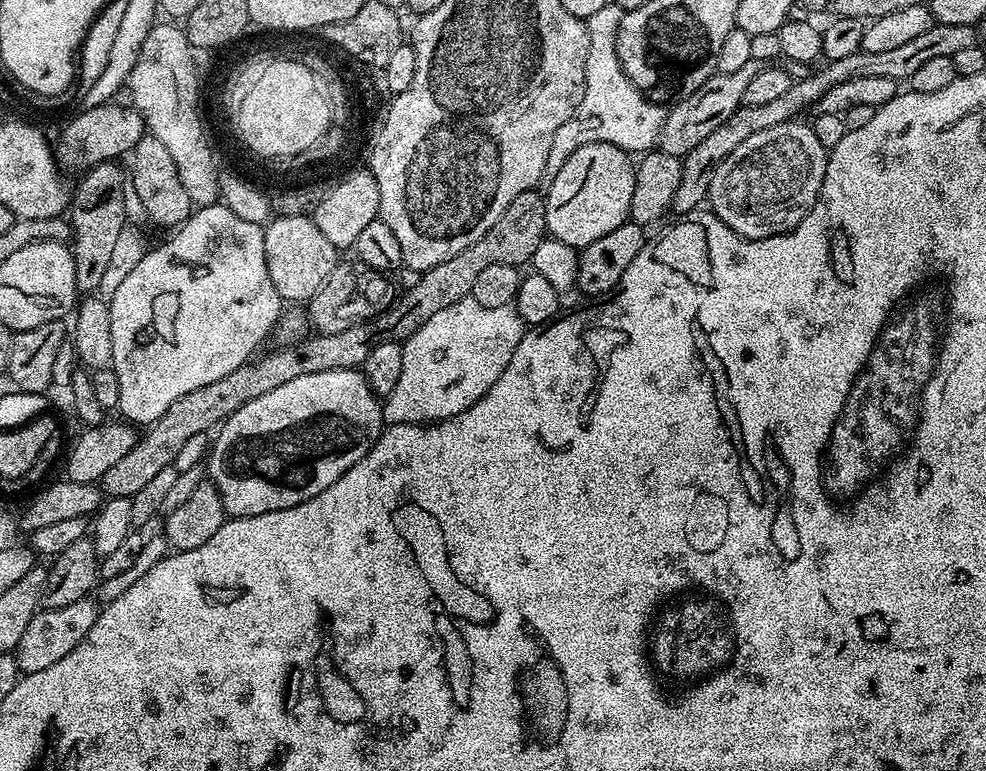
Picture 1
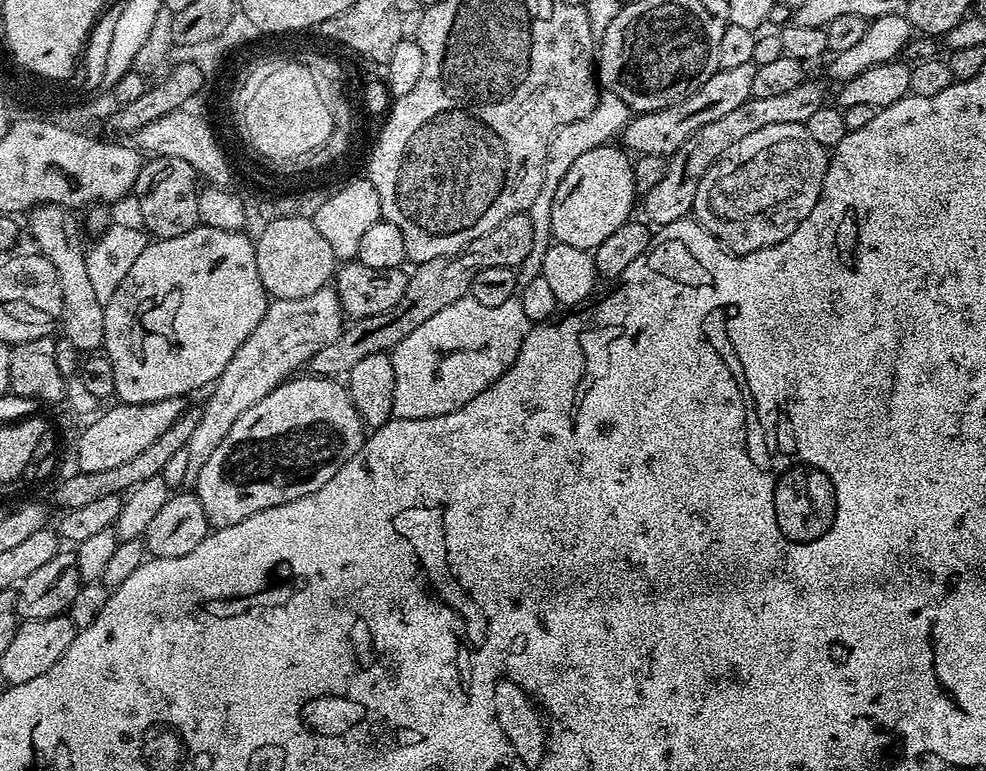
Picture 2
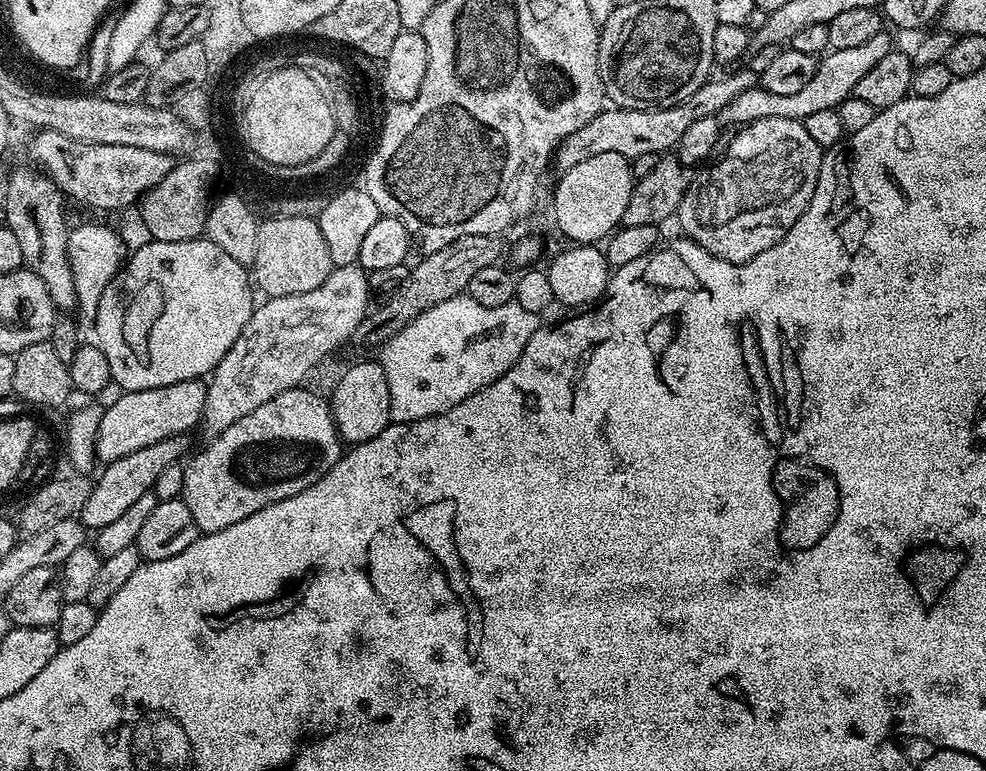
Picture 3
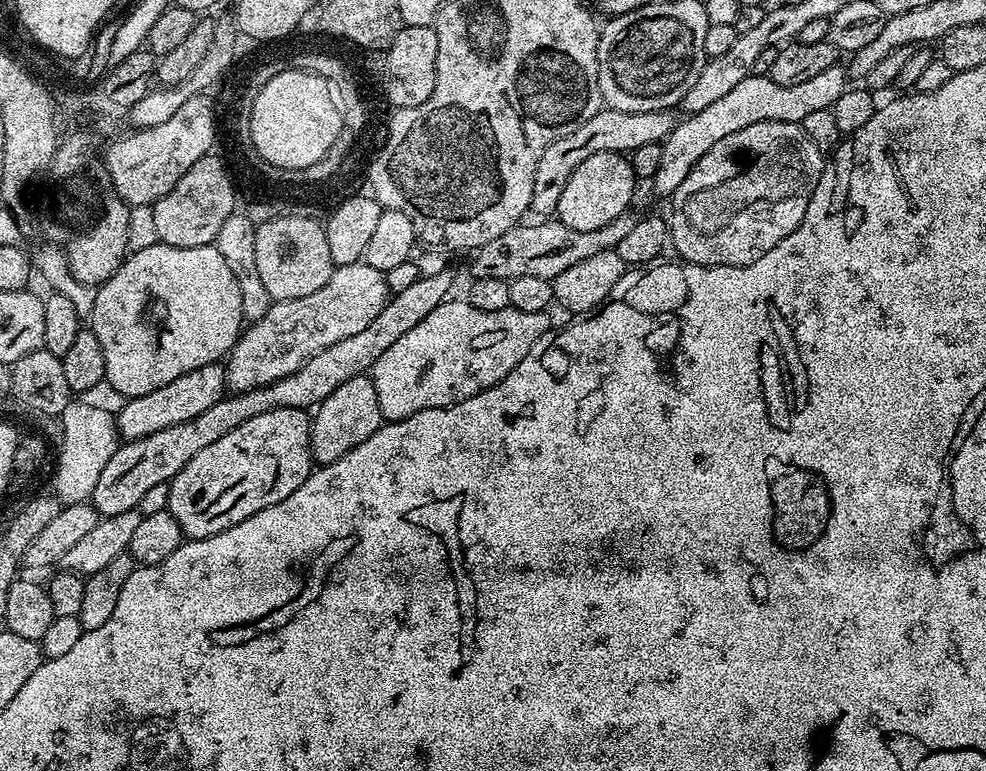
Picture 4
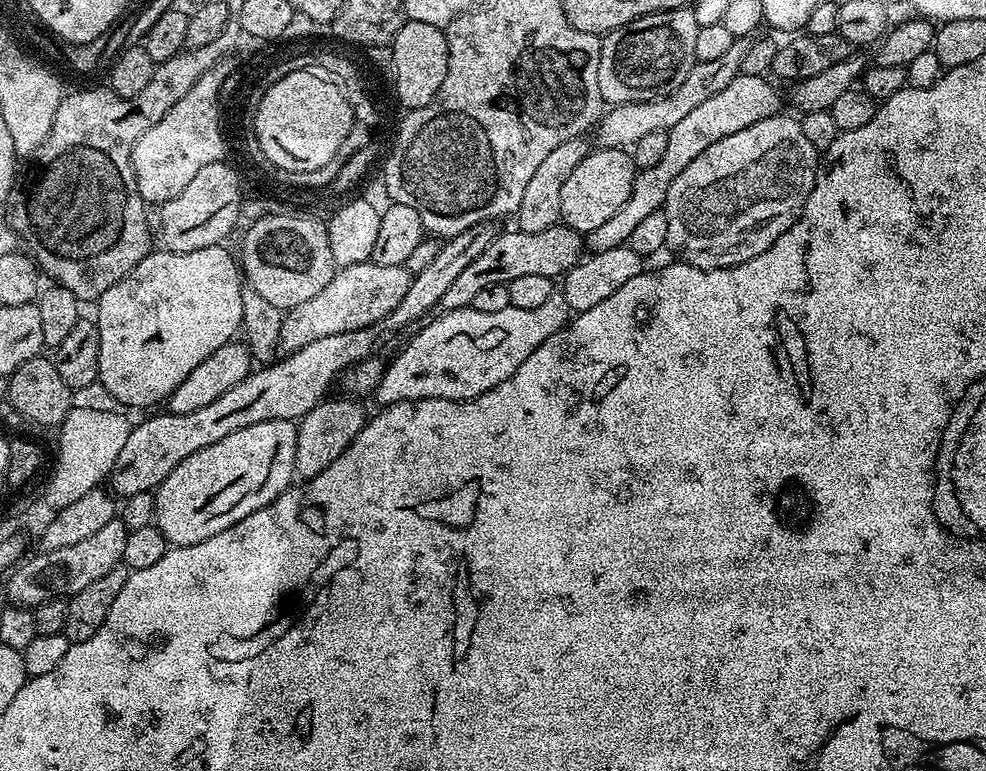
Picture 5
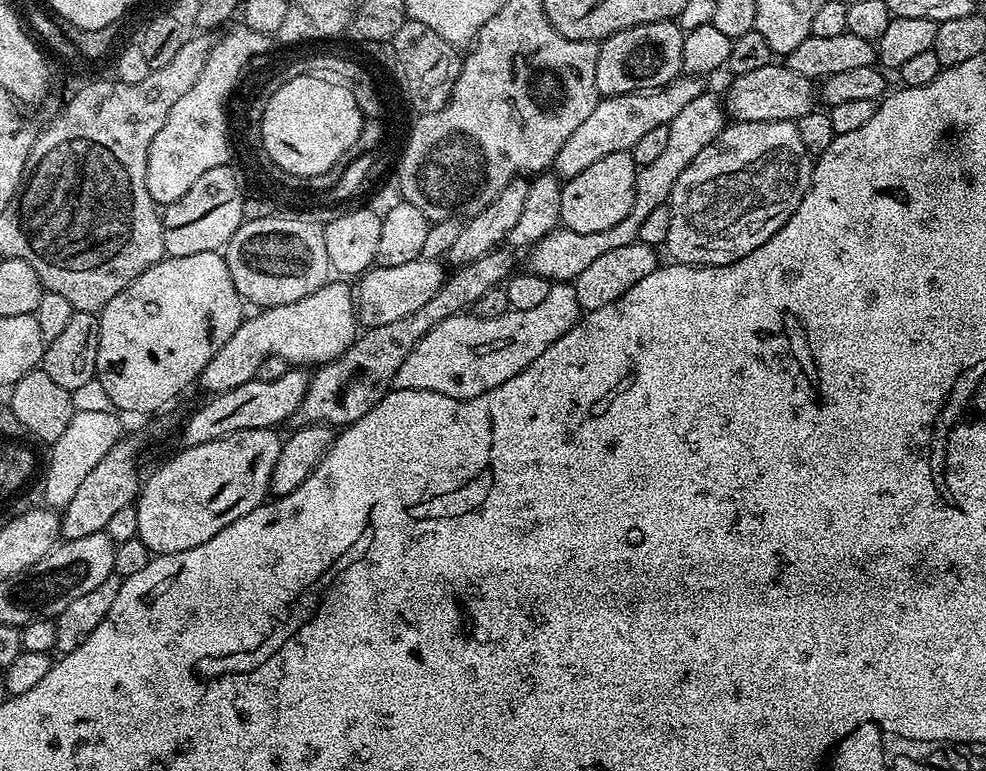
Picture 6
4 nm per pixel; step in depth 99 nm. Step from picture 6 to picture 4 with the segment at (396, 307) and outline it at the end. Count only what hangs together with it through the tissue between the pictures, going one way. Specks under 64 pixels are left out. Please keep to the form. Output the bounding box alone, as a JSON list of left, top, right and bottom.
[226,262,389,394]

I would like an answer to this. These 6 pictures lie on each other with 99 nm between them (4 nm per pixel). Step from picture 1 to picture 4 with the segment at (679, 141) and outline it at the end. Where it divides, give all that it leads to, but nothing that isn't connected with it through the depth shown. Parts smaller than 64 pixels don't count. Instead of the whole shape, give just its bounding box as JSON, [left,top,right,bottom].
[532,107,678,218]

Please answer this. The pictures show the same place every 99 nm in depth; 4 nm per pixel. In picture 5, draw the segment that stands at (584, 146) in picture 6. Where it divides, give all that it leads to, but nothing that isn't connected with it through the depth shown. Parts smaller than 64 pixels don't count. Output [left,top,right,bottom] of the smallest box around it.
[595,38,749,148]

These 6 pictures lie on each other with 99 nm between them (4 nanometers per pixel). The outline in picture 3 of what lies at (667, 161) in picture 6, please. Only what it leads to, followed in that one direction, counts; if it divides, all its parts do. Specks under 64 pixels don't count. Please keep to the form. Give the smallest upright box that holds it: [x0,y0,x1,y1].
[679,30,894,160]

